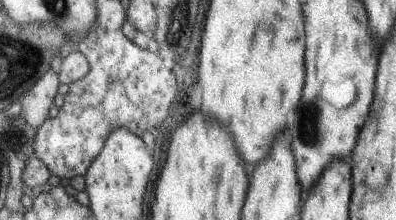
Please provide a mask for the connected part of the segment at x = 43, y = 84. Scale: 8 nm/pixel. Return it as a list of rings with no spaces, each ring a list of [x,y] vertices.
[[[50,70],[43,74],[35,87],[31,88],[31,93],[21,97],[25,123],[29,123],[33,129],[43,125],[48,118],[49,109],[53,105],[59,85],[58,74]]]

